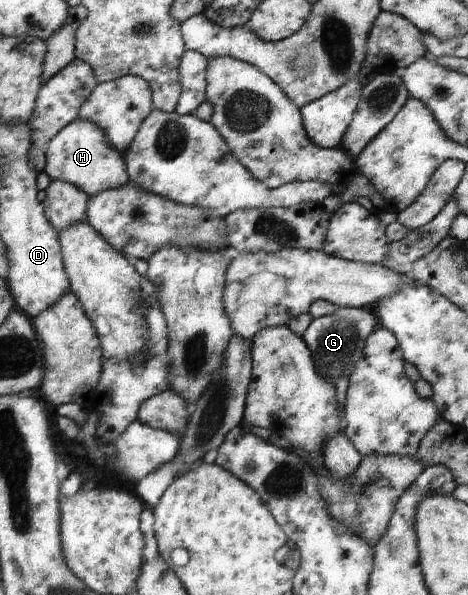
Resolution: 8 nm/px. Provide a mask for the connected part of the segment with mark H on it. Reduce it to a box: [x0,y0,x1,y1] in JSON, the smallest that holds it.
[44,117,129,197]

